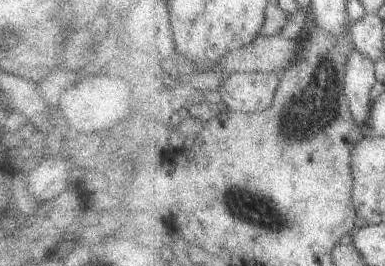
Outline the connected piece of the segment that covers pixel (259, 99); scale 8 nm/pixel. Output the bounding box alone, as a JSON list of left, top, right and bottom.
[219,72,280,113]

